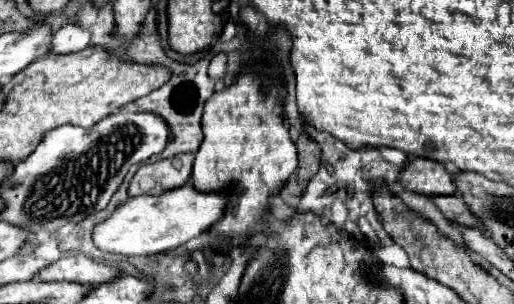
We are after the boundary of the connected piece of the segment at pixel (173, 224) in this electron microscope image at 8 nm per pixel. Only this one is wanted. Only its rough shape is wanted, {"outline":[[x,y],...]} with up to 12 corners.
{"outline":[[191,184],[129,198],[93,240],[153,256],[207,232],[225,196]]}

